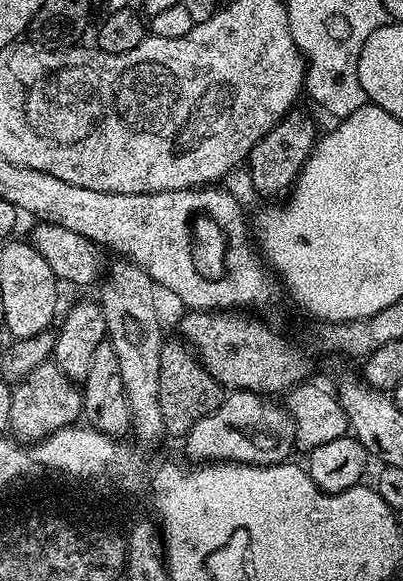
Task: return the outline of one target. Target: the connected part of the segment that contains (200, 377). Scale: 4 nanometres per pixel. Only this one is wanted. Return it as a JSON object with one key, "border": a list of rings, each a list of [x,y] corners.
{"border":[[[167,341],[161,349],[159,404],[166,434],[183,437],[189,429],[193,429],[193,425],[197,425],[197,421],[201,421],[201,417],[213,413],[213,409],[223,403],[225,388],[204,369],[198,358],[182,342],[179,343]]]}

